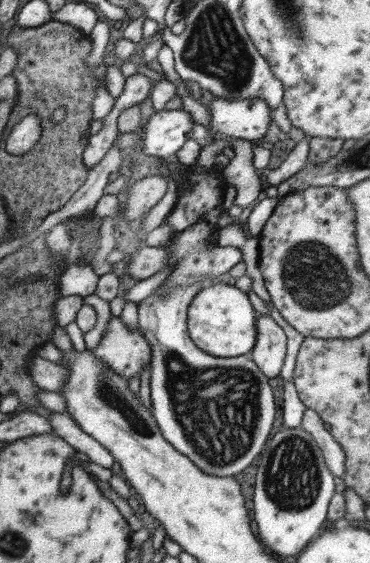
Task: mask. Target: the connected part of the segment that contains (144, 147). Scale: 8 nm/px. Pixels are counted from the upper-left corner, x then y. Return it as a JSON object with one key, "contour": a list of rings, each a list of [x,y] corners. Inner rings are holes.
{"contour":[[[185,110],[157,111],[143,126],[143,137],[137,149],[141,154],[169,159],[190,138],[193,121]]]}

